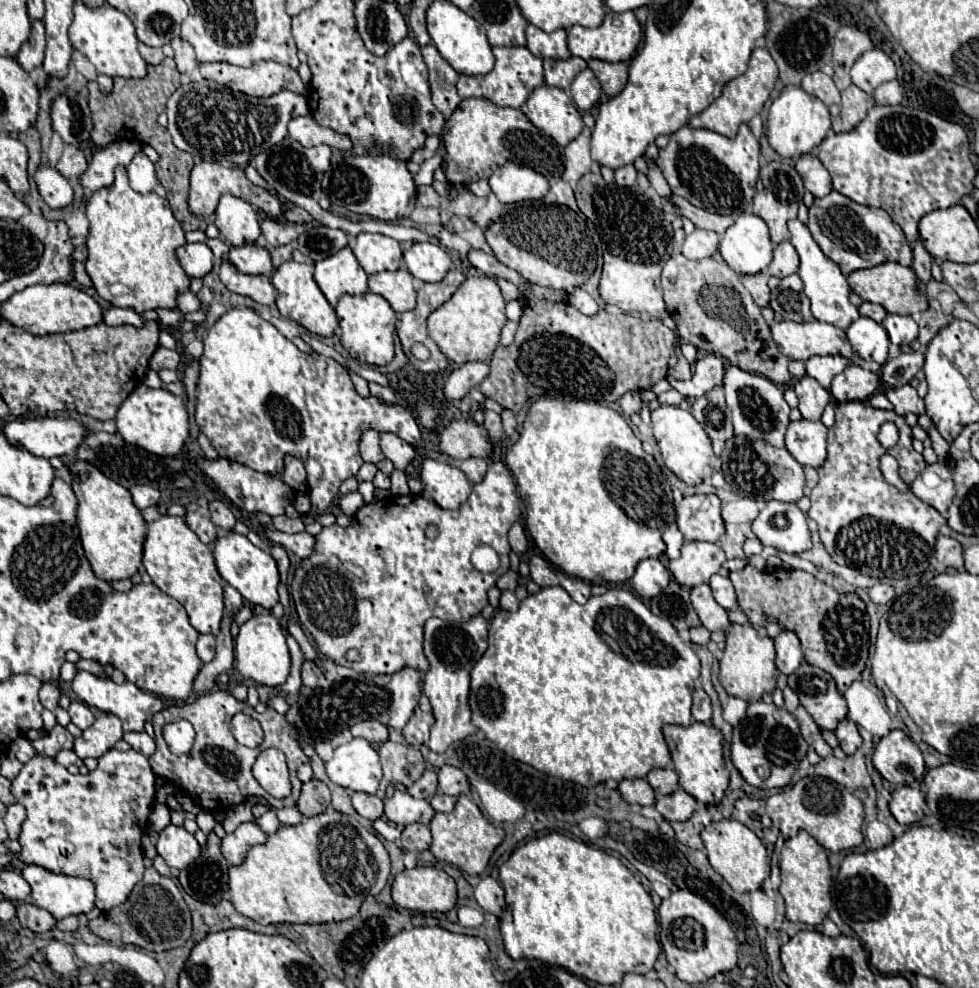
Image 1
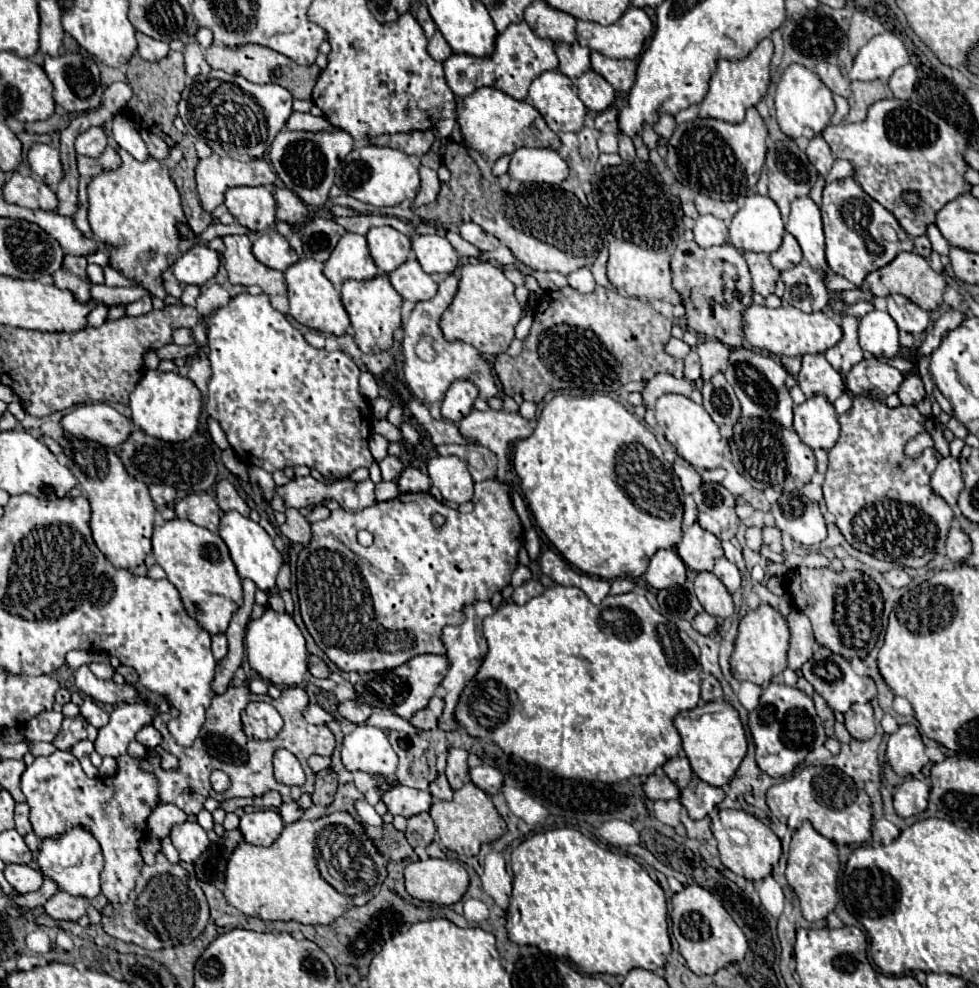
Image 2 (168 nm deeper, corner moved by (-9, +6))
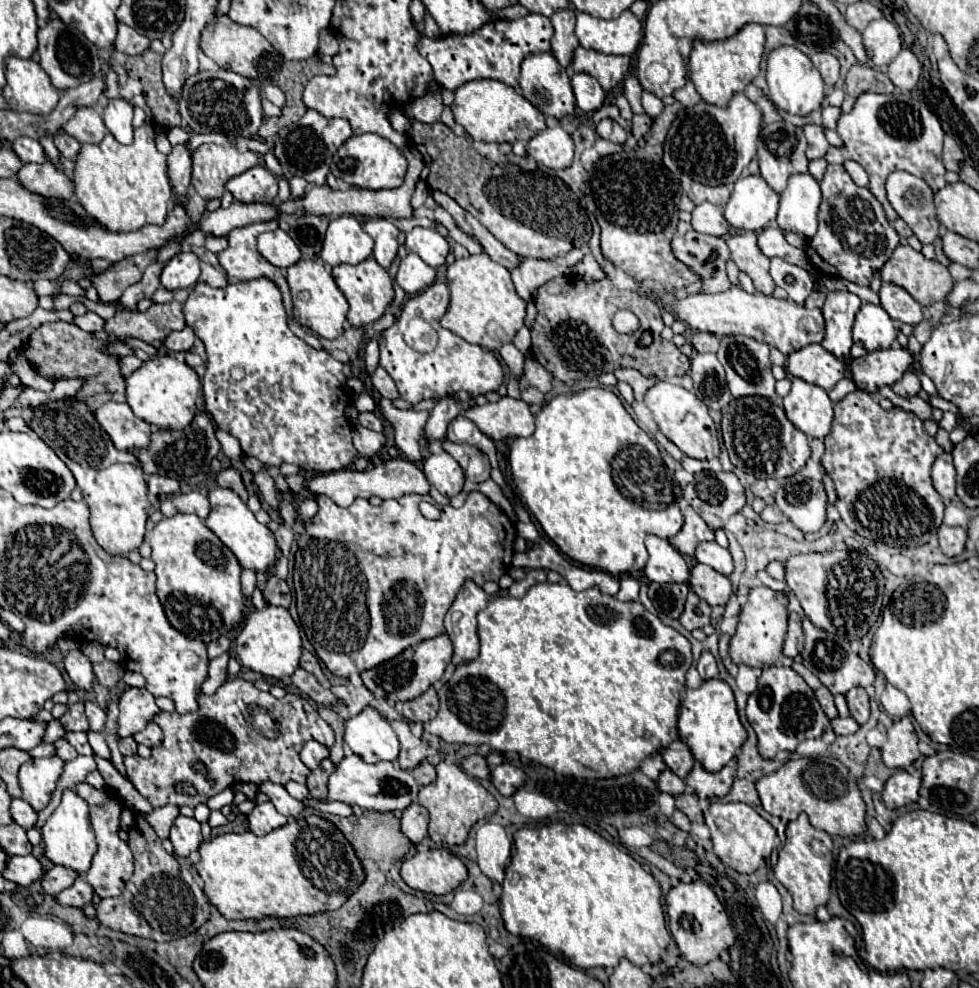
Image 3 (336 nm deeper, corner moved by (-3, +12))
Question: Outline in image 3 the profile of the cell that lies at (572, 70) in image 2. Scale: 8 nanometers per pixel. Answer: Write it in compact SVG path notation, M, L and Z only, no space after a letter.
M564 9L558 11L550 17L554 25L554 35L552 35L552 55L558 59L562 67L572 65L572 55L574 49L580 45L576 35L574 35L574 25L576 25L576 13L574 9Z

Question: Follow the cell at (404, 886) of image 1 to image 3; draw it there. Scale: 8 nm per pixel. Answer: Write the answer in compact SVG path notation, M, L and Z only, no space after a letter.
M446 849L418 851L402 863L400 871L408 887L432 895L446 895L466 881L464 863Z

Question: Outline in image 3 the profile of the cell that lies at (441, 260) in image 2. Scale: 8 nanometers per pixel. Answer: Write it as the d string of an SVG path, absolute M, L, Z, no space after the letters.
M414 227L410 233L406 233L406 249L420 255L420 259L430 267L444 265L446 255L450 253L448 241L440 233L424 227Z

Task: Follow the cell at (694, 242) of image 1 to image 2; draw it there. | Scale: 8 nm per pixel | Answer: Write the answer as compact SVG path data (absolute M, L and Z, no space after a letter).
M702 215L696 221L694 239L702 247L712 247L712 245L724 245L728 241L728 227L724 221L712 217L712 215Z

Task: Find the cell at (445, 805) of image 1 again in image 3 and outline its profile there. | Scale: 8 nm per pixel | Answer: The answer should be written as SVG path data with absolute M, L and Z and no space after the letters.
M424 761L422 765L418 765L414 771L412 771L414 779L418 781L418 785L430 785L436 781L436 767L430 765L428 761Z

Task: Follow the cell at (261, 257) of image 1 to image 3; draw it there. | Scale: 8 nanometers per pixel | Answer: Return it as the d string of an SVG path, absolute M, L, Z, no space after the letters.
M282 229L262 233L258 237L258 251L268 263L272 263L274 267L280 267L280 269L294 265L302 257L298 245Z

